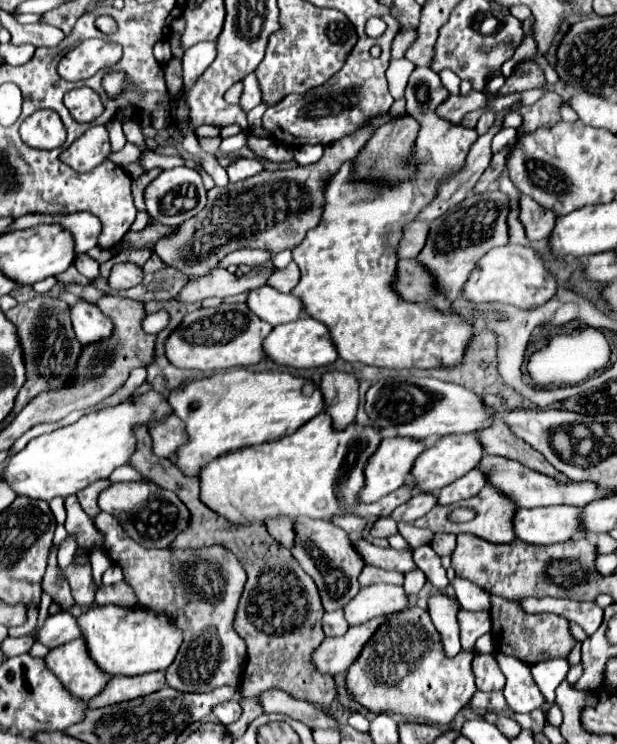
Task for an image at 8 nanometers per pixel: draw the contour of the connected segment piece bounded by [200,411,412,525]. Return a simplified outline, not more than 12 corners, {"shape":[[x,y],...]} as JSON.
{"shape":[[328,413],[200,473],[228,521],[388,517],[410,487],[356,503],[374,425]]}

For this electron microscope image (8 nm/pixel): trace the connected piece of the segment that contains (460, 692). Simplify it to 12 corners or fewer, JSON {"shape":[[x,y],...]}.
{"shape":[[426,609],[386,615],[346,673],[352,701],[446,725],[476,693]]}

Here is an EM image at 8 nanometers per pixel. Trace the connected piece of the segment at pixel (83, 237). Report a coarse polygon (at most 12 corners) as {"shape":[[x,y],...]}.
{"shape":[[90,213],[26,215],[14,229],[36,225],[64,227],[76,253],[96,247],[100,221]]}

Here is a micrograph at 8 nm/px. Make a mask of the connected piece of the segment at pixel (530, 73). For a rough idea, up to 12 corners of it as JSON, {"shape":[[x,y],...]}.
{"shape":[[522,63],[504,83],[500,95],[544,87],[542,69]]}

